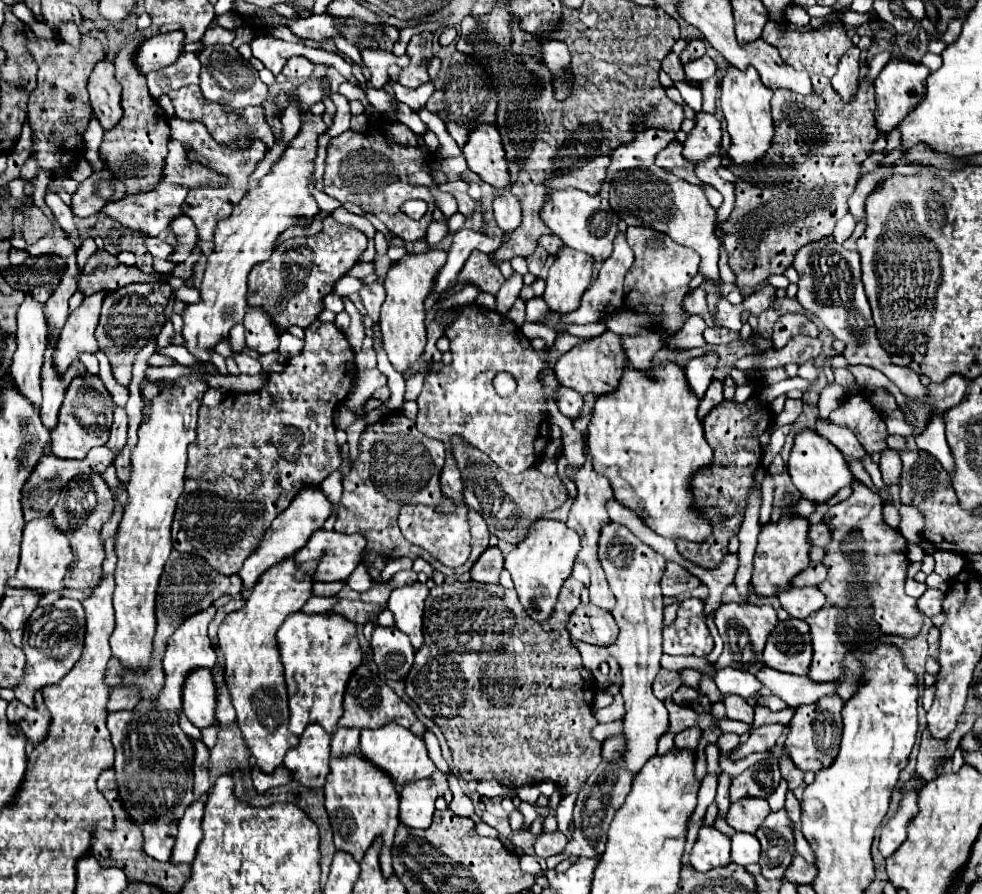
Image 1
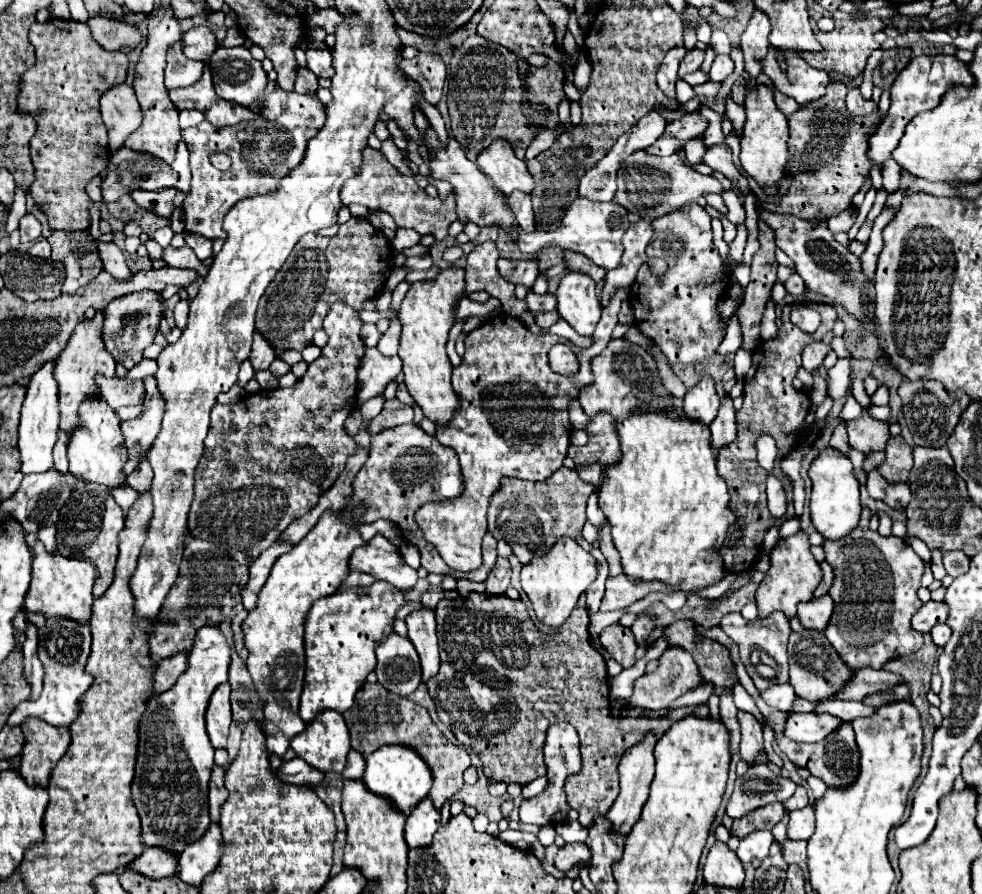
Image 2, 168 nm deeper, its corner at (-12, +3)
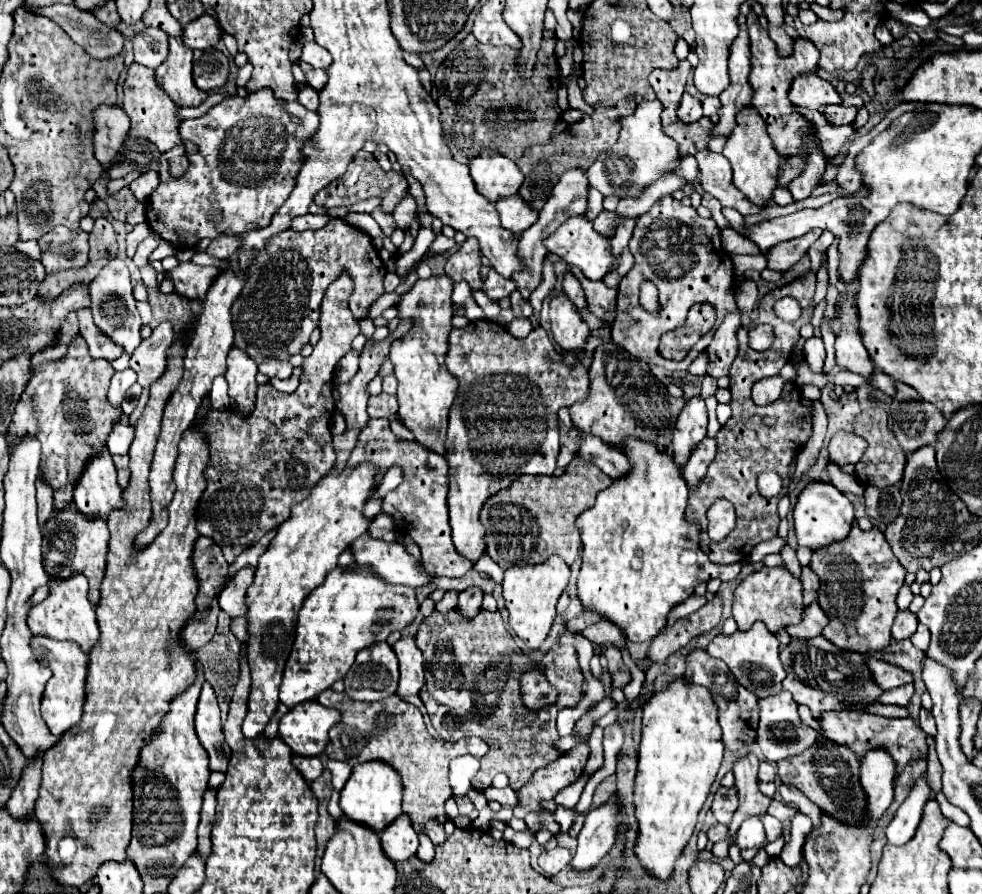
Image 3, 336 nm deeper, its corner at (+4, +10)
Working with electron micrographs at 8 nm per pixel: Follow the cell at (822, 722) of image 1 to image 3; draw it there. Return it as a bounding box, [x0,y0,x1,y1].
[776,742,866,824]

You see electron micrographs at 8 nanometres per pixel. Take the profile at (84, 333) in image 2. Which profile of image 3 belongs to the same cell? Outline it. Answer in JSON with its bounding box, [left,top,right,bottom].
[8,336,122,510]

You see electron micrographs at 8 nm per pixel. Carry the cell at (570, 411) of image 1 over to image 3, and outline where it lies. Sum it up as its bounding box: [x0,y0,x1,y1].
[576,436,630,480]

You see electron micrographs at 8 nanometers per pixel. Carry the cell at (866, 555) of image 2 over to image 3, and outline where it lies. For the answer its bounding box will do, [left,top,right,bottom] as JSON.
[810,522,906,654]

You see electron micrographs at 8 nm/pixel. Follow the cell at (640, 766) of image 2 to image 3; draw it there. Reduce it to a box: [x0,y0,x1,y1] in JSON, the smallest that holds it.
[572,802,618,874]

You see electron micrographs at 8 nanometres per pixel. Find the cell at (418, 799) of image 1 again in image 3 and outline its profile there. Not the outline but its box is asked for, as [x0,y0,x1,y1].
[380,814,418,862]

